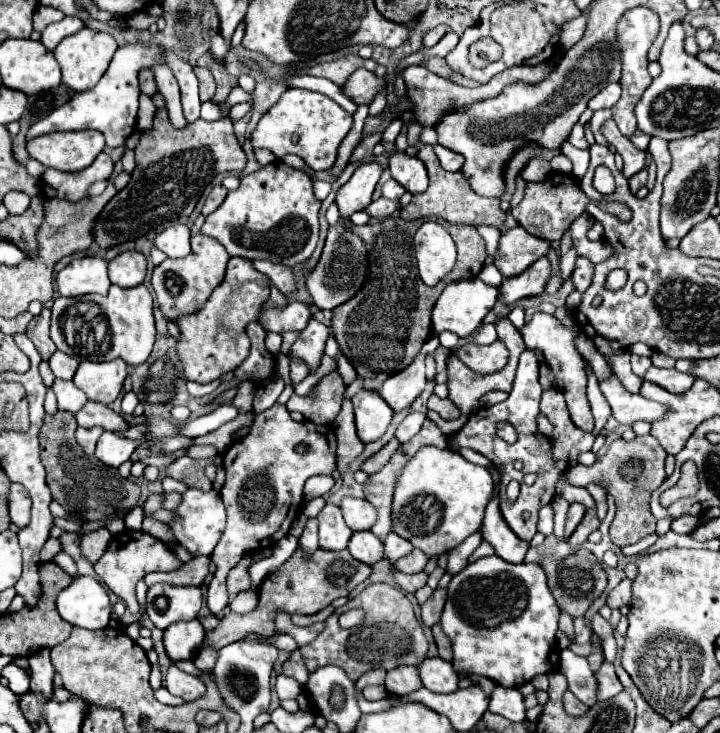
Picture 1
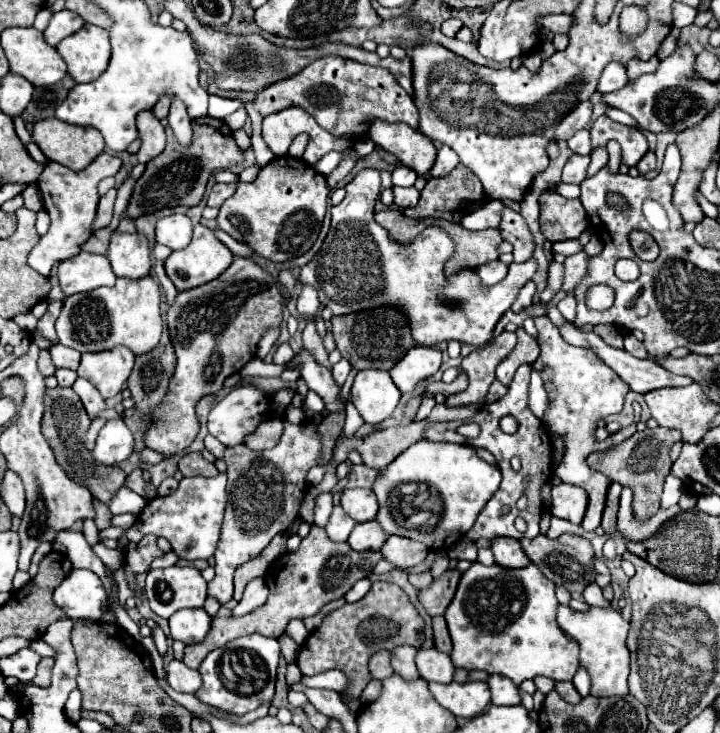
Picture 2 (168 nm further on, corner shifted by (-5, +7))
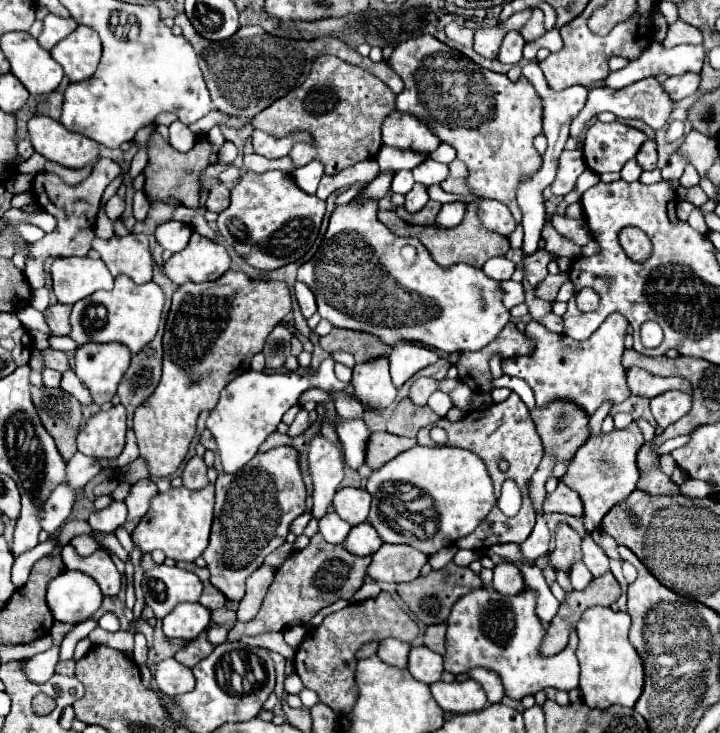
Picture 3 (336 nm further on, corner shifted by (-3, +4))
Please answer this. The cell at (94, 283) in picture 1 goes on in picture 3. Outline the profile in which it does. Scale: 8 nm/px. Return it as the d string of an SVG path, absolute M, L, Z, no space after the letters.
M89 256L55 258L51 264L53 292L61 304L75 304L97 290L113 290L113 276L103 260Z

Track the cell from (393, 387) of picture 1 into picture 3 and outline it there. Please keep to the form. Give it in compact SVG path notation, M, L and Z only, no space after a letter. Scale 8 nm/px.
M399 342L389 352L389 364L391 364L391 378L393 384L399 388L403 382L407 382L415 372L421 368L437 362L439 356L421 344L411 342Z

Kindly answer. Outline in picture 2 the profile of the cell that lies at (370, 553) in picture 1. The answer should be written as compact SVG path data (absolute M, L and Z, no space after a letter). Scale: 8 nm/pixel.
M377 521L359 523L349 535L349 545L355 551L371 551L371 549L379 551L385 541L387 541L387 533L379 527Z

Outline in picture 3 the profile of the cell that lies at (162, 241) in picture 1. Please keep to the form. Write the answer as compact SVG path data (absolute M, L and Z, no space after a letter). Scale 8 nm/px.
M169 220L165 224L161 224L157 230L155 230L155 238L157 242L171 250L171 252L179 252L181 248L187 246L189 242L189 236L191 236L193 228L185 222L175 222L175 220Z

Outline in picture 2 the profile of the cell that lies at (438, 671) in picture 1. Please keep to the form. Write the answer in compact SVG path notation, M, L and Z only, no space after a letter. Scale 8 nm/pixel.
M419 649L415 663L425 681L435 681L435 683L453 681L455 665L447 653L441 653L437 649Z

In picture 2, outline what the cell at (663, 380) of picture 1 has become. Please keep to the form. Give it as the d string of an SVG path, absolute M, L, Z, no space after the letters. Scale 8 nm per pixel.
M567 323L563 329L561 329L561 335L567 343L575 345L575 347L585 347L585 349L591 349L599 359L603 359L603 363L607 363L629 387L631 391L635 393L647 393L647 391L653 391L653 389L661 389L661 387L687 387L693 383L693 379L689 377L679 377L679 375L673 375L671 371L665 371L661 365L657 365L653 359L637 359L633 357L631 353L627 353L625 349L617 349L617 347L611 347L607 345L597 333L589 331L579 331L573 327L573 323Z

